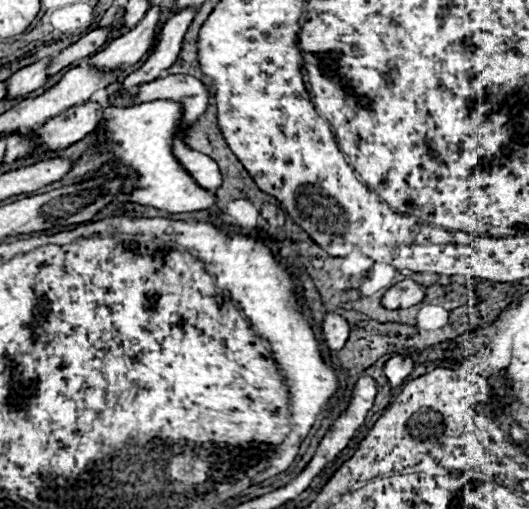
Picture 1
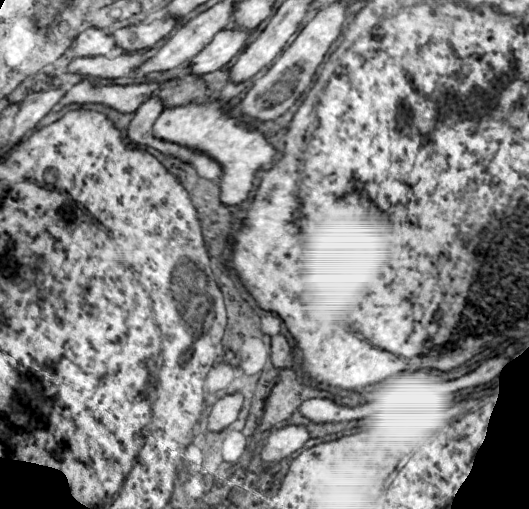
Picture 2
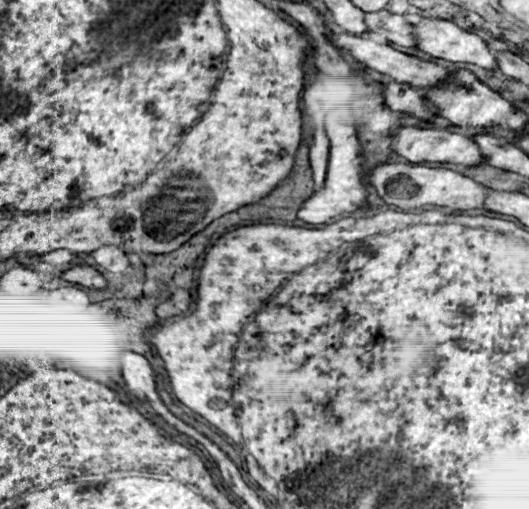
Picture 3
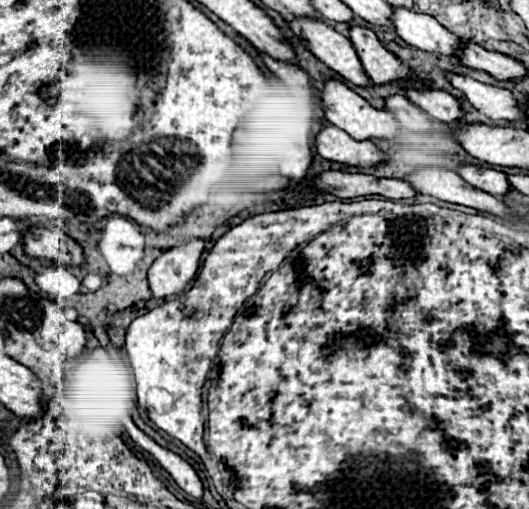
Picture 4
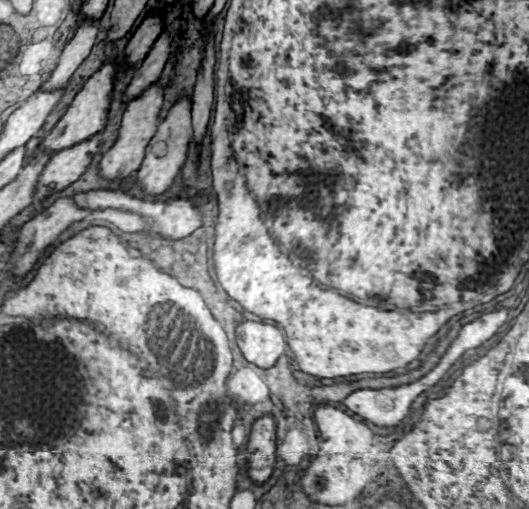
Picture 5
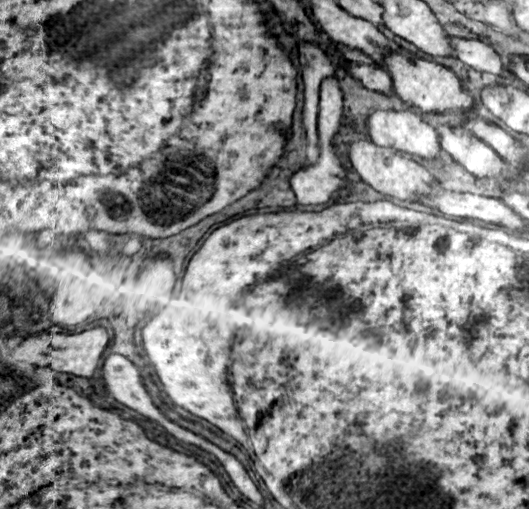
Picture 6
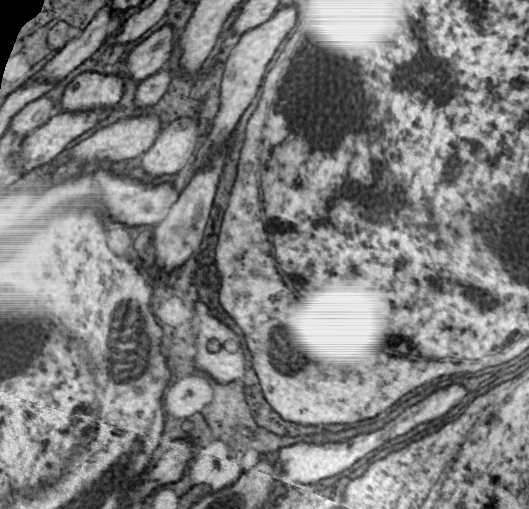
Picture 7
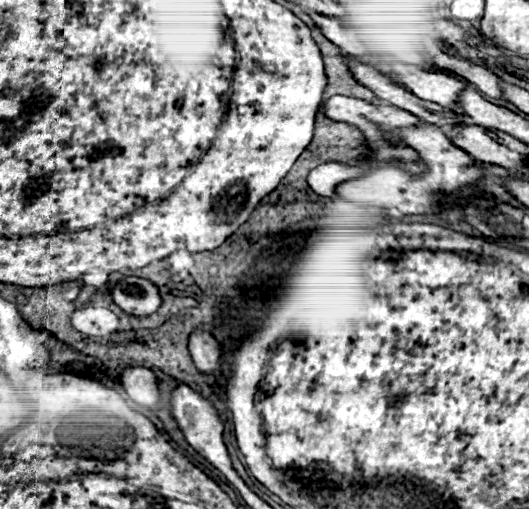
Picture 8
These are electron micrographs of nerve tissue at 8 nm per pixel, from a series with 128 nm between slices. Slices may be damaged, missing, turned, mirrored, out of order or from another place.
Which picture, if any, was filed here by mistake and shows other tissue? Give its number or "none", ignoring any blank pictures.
none

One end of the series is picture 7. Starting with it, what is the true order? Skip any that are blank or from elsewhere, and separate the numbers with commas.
7, 4, 5, 6, 3, 2, 1, 8

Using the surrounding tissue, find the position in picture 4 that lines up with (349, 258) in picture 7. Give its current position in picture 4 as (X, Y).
(288, 336)

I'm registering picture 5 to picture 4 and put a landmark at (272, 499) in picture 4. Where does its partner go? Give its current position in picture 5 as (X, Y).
(502, 248)

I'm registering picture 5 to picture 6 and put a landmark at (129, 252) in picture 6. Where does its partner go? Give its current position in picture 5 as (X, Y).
(251, 374)

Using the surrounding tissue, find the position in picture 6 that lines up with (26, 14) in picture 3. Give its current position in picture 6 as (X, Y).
(10, 8)

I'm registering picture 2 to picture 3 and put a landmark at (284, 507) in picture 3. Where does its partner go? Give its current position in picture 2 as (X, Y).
(494, 354)

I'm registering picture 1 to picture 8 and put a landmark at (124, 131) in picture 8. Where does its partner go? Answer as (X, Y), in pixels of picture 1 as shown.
(414, 130)

